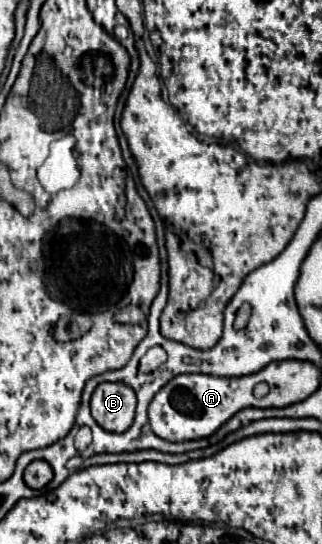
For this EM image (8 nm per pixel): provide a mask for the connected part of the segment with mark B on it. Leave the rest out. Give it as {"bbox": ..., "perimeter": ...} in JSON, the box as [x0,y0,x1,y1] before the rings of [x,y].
{"bbox":[91,383,137,433],"perimeter":[[[99,383],[91,395],[91,415],[105,429],[123,433],[131,427],[135,417],[137,397],[125,383]]]}

